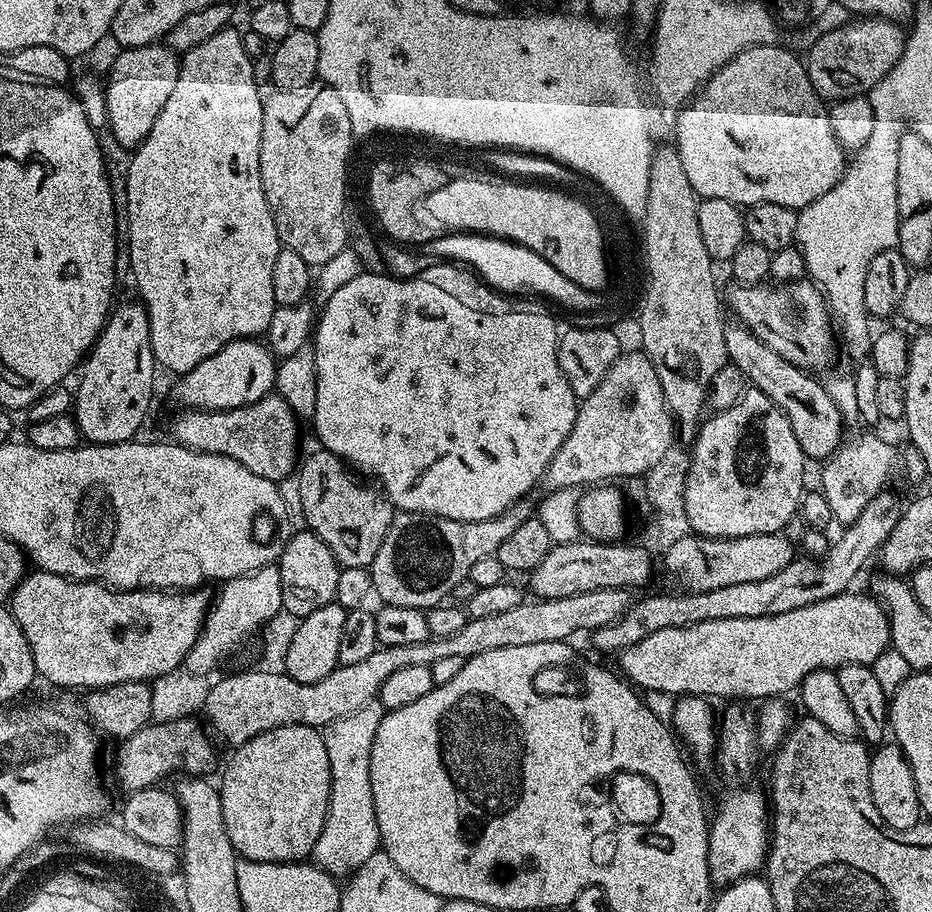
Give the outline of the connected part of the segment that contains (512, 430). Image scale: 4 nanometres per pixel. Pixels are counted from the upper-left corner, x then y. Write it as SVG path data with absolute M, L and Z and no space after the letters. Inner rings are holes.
M361 271L358 278L350 278L350 282L346 282L346 286L334 290L334 294L330 294L328 300L323 301L322 307L319 309L318 319L314 324L314 351L316 354L316 377L318 378L318 402L314 414L310 417L311 423L316 423L316 432L320 435L323 451L332 452L335 456L339 456L345 462L357 464L360 468L369 468L378 479L384 483L383 491L386 493L387 499L401 512L425 512L431 516L441 516L442 518L454 518L462 522L482 522L489 520L495 516L501 516L511 504L525 499L529 495L535 484L539 485L544 479L544 472L550 466L550 458L554 458L554 454L558 454L558 446L562 446L562 442L566 442L566 434L570 434L570 430L576 421L576 410L578 407L578 398L574 394L574 390L570 390L570 382L566 382L566 374L562 374L562 366L558 366L558 327L544 312L479 312L476 308L471 308L468 304L463 304L458 297L452 292L447 292L440 284L435 284L429 278L413 278L411 280L398 280L394 276L387 274L380 275L378 273L368 273Z

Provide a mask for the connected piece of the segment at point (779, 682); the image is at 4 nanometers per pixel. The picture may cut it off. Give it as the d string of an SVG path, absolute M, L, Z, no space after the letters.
M849 590L838 594L834 598L826 598L822 602L814 602L810 606L801 606L799 610L786 610L786 614L774 614L762 618L714 618L713 620L698 622L681 628L654 630L654 634L642 638L642 642L634 642L634 646L630 646L626 651L619 653L618 660L620 660L621 668L619 668L619 671L637 689L668 691L675 698L682 696L702 696L705 698L713 698L712 696L732 696L728 698L744 698L740 696L760 696L759 698L787 697L787 692L795 693L799 689L800 683L806 678L806 674L810 674L816 668L835 670L843 664L867 664L871 666L878 658L878 654L889 651L892 627L888 621L888 614L883 603L867 591L864 591L865 593L856 591Z

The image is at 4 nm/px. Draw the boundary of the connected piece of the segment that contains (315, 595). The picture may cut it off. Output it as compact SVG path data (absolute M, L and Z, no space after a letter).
M301 530L290 536L284 540L284 549L278 561L282 586L280 607L285 613L296 616L295 618L303 618L335 601L341 567L330 546L326 546L326 542L322 542L322 538L318 538L314 533Z

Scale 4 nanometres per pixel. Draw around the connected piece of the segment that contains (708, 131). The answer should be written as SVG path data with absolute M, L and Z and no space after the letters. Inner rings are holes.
M759 44L753 48L742 50L730 62L726 62L713 76L706 81L703 88L681 107L674 121L676 141L674 147L682 158L682 170L686 170L686 178L690 178L690 186L697 197L709 200L710 198L726 198L726 202L734 202L741 206L751 206L762 202L778 202L778 206L790 206L797 210L804 208L810 202L822 198L826 190L830 190L844 176L846 167L846 150L838 142L834 130L830 126L828 108L821 100L808 77L808 70L803 59L800 60L795 51L789 50L780 44Z

